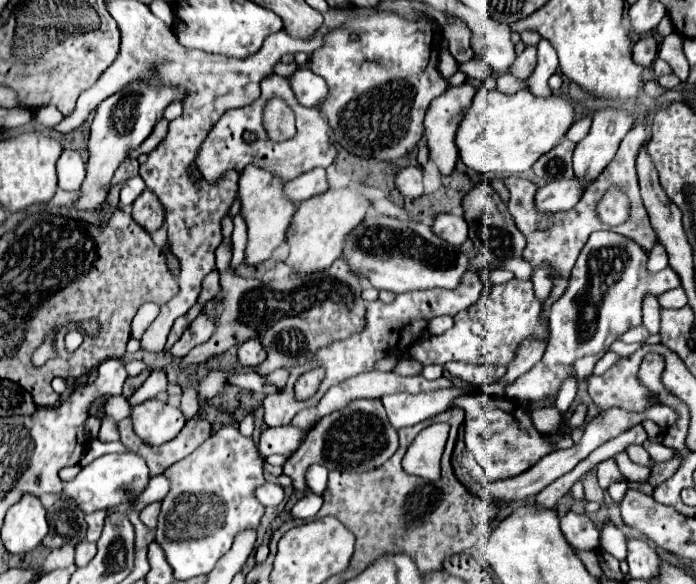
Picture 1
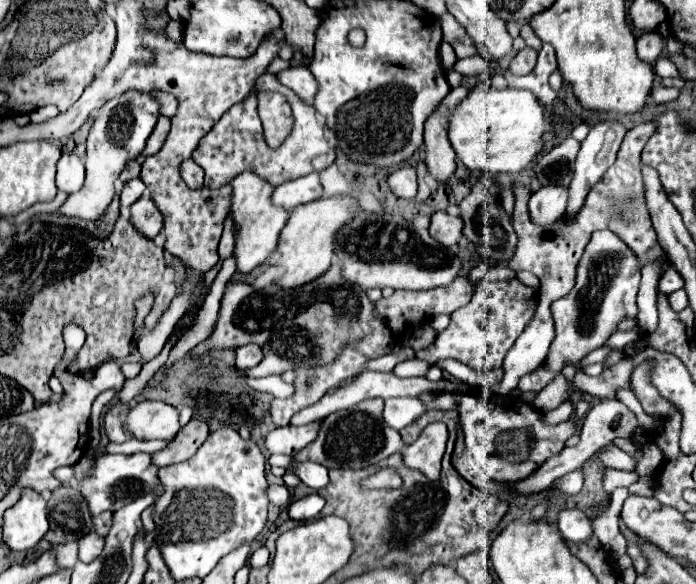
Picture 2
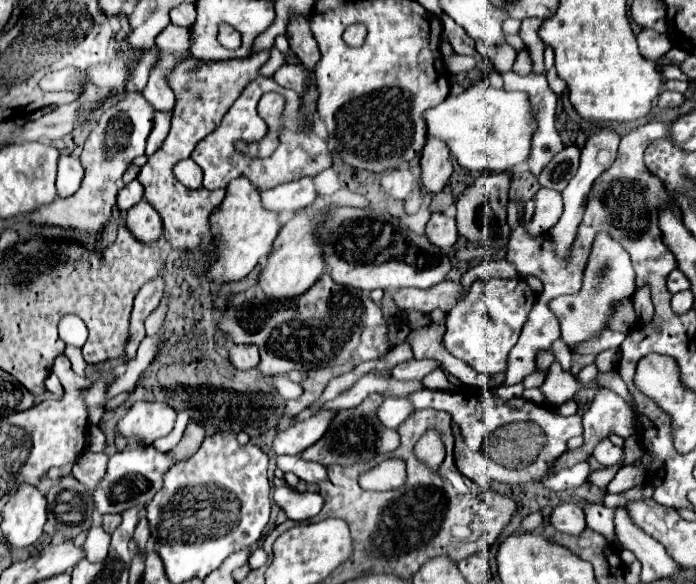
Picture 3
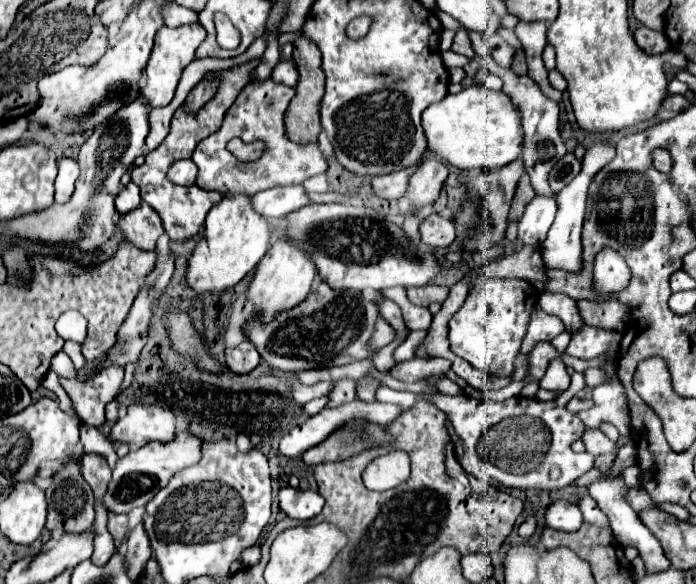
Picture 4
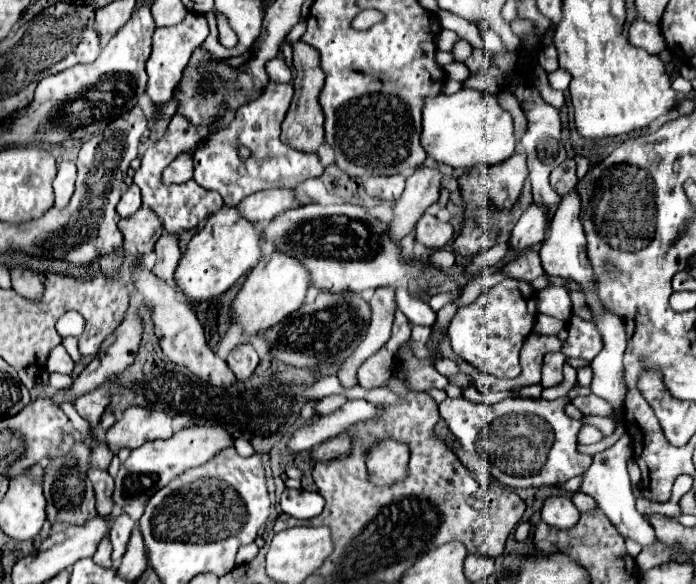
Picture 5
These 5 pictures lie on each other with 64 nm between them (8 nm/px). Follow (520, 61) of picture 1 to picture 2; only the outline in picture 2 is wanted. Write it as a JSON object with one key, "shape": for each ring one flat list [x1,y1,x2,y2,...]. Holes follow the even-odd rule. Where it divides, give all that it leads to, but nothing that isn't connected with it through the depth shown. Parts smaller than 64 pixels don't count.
{"shape":[[524,48,522,52,516,54,516,58,512,60,510,64,510,72,516,74,516,76,524,76,524,74,530,74,532,68,536,66,536,52,532,52,532,48]]}

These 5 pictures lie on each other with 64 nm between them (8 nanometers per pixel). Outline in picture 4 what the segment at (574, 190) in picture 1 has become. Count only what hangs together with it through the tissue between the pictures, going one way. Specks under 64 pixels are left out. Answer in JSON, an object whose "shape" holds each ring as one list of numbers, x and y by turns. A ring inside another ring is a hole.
{"shape":[[536,196,524,210,518,222,518,240,526,246,540,246,548,228,556,216,556,200,546,196]]}

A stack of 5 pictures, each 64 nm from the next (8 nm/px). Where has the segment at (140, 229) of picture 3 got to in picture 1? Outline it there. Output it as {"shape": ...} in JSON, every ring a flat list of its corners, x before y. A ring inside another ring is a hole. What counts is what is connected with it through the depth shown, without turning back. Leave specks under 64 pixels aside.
{"shape":[[144,190,138,200,132,204,132,218,146,230,146,232,156,232,162,222,164,222,164,208,154,196,154,192]]}

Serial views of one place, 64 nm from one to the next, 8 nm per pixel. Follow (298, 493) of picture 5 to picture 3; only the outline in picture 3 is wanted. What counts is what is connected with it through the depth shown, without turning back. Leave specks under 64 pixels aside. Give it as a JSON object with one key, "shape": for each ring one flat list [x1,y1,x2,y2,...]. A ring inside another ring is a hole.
{"shape":[[280,486,274,490,274,502,284,508,286,516,295,522,302,522,314,518,322,510,322,496,312,492,296,492,290,486]]}

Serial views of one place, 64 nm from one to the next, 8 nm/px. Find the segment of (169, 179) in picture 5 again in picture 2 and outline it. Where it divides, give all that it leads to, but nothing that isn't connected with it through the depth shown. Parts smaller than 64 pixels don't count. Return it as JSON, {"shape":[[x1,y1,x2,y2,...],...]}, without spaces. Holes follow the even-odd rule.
{"shape":[[185,160,180,166,180,176,190,188,202,188,204,180,204,170,198,166,194,160]]}

